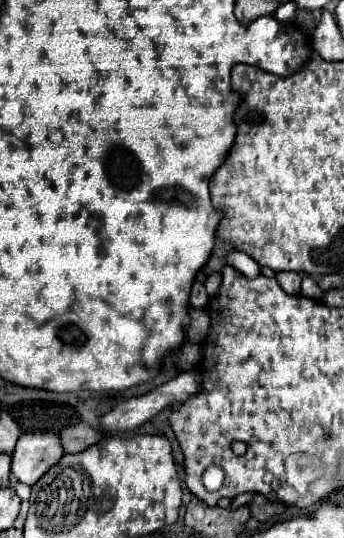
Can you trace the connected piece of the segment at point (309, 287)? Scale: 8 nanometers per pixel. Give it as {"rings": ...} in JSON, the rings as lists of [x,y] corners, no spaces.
{"rings":[[[304,276],[304,280],[302,280],[302,296],[312,298],[312,300],[322,300],[324,292],[318,288],[318,284],[310,276]]]}

